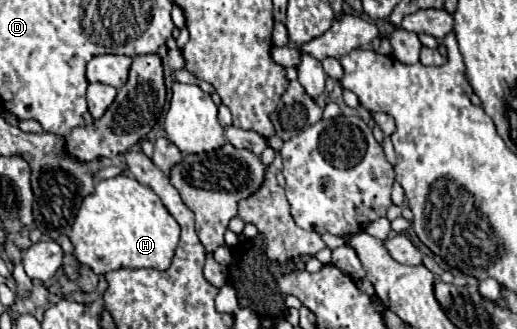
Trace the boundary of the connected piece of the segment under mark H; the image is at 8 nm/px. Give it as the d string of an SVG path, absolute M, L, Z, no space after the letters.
M119 174L101 180L93 194L83 198L69 240L75 258L99 276L119 268L165 270L179 244L179 224L149 186L141 184L131 174Z

